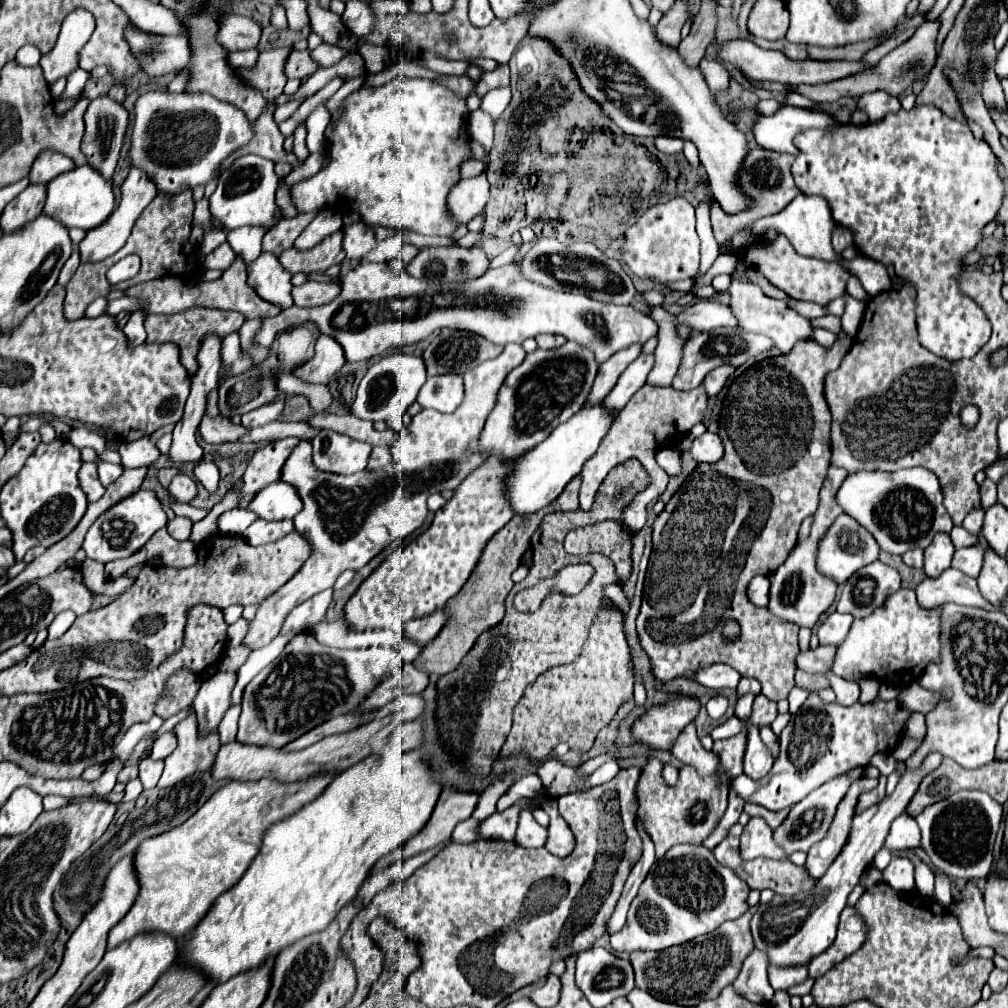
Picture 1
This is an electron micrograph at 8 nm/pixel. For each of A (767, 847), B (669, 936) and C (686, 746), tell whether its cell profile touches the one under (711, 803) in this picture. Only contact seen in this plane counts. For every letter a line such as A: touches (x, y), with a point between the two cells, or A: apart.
A: apart
B: touches (678, 844)
C: touches (707, 775)

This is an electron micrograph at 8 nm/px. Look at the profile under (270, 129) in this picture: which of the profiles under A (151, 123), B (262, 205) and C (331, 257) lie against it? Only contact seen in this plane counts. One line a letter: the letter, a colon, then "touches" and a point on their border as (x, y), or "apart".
A: touches (236, 150)
B: touches (240, 157)
C: apart

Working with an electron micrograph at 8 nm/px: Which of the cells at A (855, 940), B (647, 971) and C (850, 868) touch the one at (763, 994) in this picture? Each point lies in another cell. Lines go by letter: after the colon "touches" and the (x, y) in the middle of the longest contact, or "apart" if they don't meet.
A: apart
B: touches (741, 966)
C: touches (765, 954)

